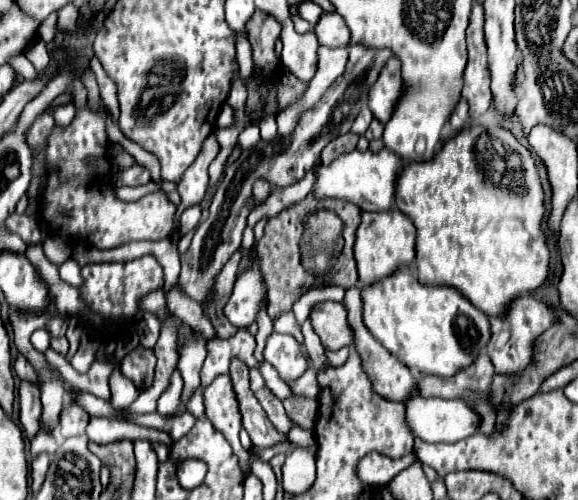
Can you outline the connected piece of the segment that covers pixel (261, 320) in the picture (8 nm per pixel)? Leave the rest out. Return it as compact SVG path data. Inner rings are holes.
M262 310L262 316L258 316L258 334L256 334L256 352L254 352L254 358L258 362L264 362L264 356L262 356L262 350L264 350L264 344L266 344L266 338L274 332L274 324L270 320L270 316L266 316L266 312Z

